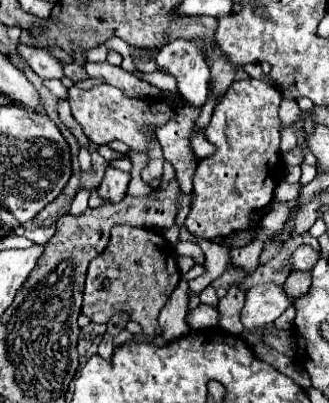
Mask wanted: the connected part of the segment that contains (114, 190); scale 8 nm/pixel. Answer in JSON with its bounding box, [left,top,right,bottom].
[100,165,130,203]

